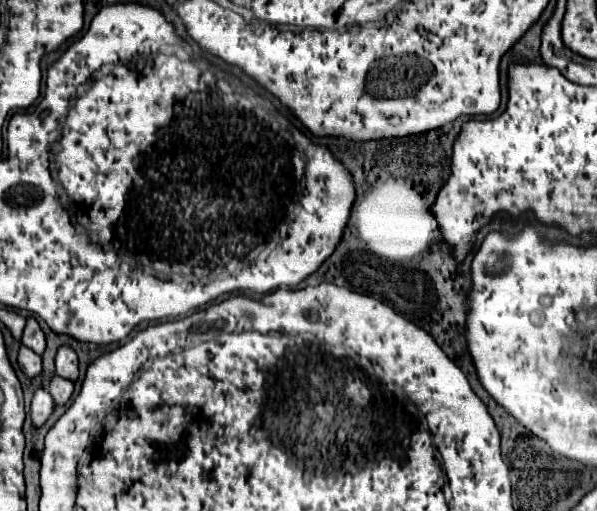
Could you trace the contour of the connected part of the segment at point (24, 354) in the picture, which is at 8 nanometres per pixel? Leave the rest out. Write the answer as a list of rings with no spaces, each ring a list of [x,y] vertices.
[[[21,346],[19,350],[19,368],[23,370],[25,376],[35,378],[41,374],[41,358],[35,356],[35,352],[31,352],[27,346]]]

